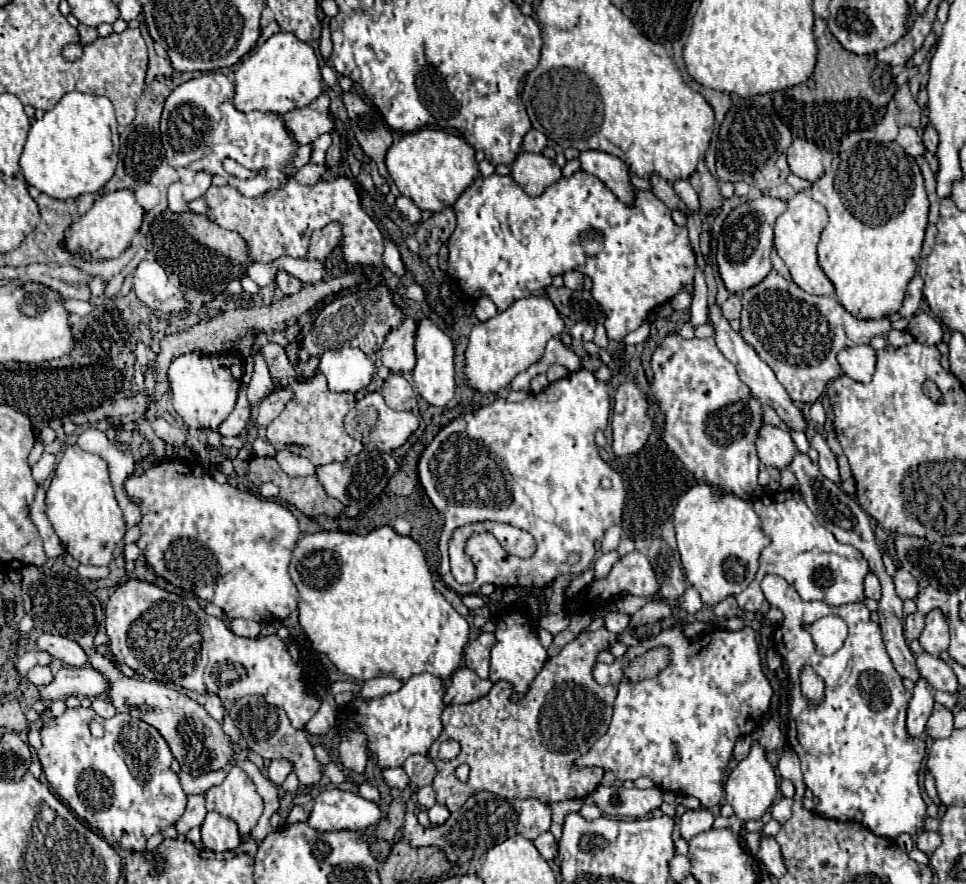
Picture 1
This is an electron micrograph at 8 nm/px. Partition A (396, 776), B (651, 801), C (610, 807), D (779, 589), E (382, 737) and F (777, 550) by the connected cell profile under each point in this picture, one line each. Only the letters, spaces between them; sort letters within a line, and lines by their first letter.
A
B C
D
E
F

